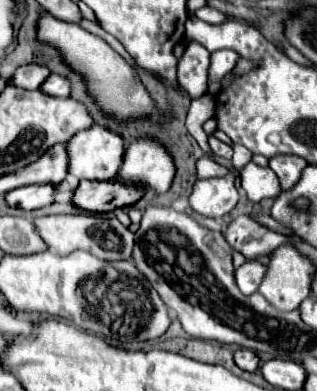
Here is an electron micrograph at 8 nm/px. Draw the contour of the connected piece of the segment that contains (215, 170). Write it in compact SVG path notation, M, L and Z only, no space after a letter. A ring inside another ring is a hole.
M201 157L197 161L197 179L209 179L209 177L223 177L227 175L229 169L225 165L219 165L217 161L213 161L211 157Z

